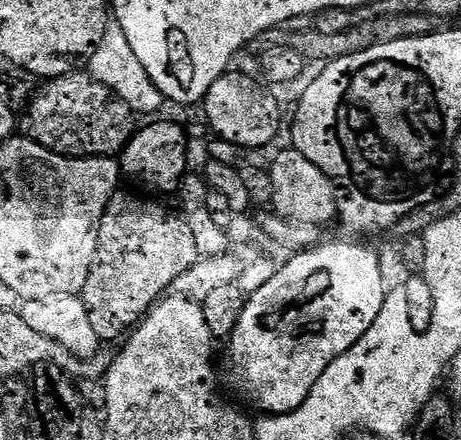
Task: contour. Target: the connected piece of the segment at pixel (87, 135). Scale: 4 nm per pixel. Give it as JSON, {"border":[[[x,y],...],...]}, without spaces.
{"border":[[[88,73],[64,75],[58,79],[48,80],[45,87],[34,94],[27,110],[23,115],[24,134],[35,139],[48,151],[57,155],[67,155],[70,159],[84,159],[86,157],[117,157],[125,150],[135,130],[135,112],[120,99],[114,97],[104,85],[95,81]]]}

